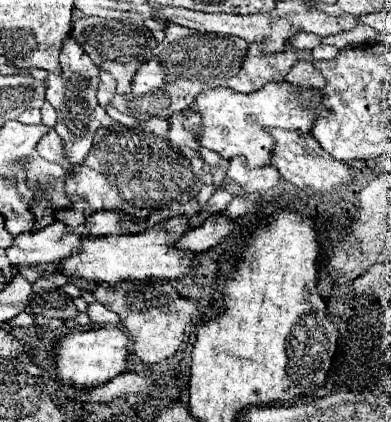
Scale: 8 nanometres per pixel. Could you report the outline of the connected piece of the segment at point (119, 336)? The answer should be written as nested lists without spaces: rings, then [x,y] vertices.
[[[118,328],[70,332],[68,336],[56,342],[54,368],[56,368],[58,380],[64,386],[92,388],[92,386],[106,384],[114,376],[126,372],[126,356],[128,356],[128,336]]]

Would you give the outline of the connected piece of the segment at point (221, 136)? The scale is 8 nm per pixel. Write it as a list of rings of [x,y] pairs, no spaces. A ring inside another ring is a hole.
[[[286,82],[266,84],[262,90],[250,94],[232,92],[226,86],[202,92],[190,106],[190,110],[200,114],[202,118],[200,120],[202,132],[198,136],[200,146],[218,152],[222,158],[244,156],[248,168],[268,166],[274,140],[266,132],[266,128],[284,128],[284,130],[302,130],[302,132],[312,130],[316,114],[300,106],[298,92],[302,92],[302,88],[296,88]]]

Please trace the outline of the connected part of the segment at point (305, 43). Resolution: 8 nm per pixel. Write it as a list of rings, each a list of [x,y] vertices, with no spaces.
[[[298,34],[298,36],[294,36],[290,42],[292,42],[294,50],[312,50],[312,48],[316,48],[322,40],[320,40],[320,36],[314,36],[314,34]]]

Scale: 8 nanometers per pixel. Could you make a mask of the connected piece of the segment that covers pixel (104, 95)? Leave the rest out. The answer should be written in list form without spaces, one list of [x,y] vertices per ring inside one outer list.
[[[100,72],[100,84],[98,84],[100,106],[106,106],[114,94],[116,94],[116,80],[108,72]]]

